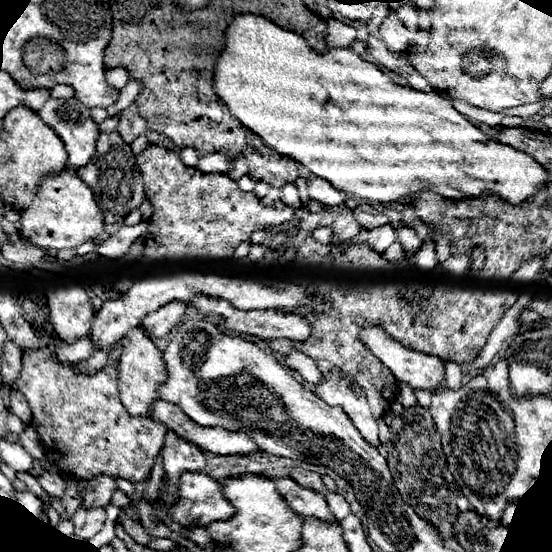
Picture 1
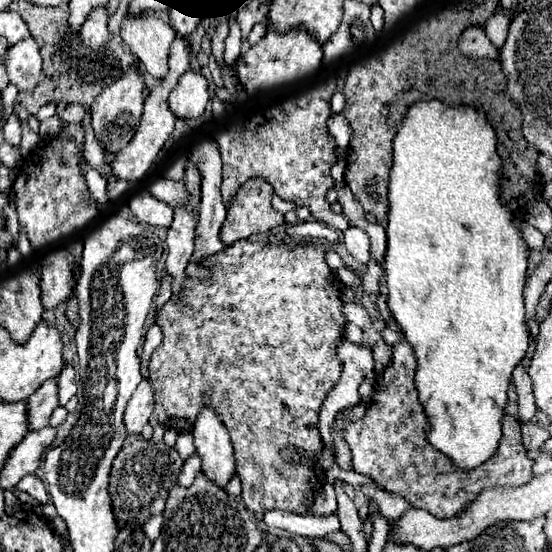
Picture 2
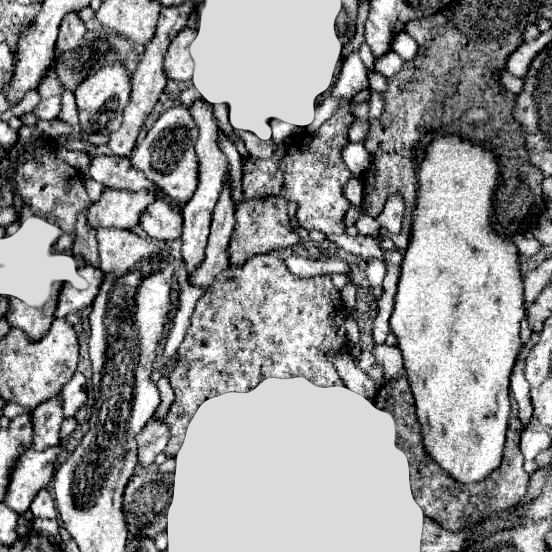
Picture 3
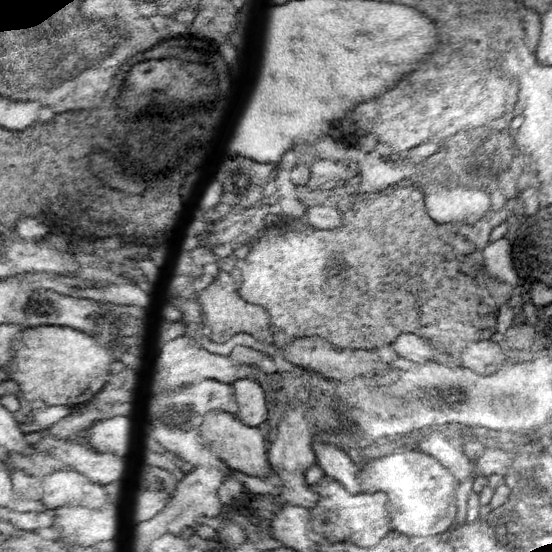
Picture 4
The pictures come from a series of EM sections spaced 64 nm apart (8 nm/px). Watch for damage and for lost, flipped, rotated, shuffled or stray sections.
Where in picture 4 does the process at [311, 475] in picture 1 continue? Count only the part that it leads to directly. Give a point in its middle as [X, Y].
[457, 461]

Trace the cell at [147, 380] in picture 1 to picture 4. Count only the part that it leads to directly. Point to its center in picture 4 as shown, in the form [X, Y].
[239, 443]

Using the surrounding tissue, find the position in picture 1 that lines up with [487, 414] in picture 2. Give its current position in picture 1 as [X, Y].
[504, 153]

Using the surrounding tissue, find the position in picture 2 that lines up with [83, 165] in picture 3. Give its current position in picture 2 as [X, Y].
[92, 184]

